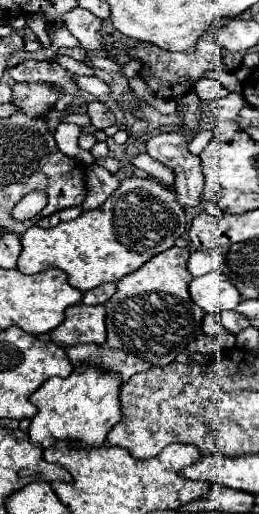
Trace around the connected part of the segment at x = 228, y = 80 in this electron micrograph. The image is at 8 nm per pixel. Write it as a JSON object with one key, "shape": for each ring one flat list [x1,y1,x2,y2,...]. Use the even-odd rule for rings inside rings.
{"shape":[[212,70,206,72,205,76,207,78,212,78,219,81,222,85,225,86,229,93,241,93,241,89,243,89,243,87,241,87,241,83,239,83,239,81,237,81,237,79,233,77,233,75,229,75,229,73,223,73,223,71,218,72]]}

